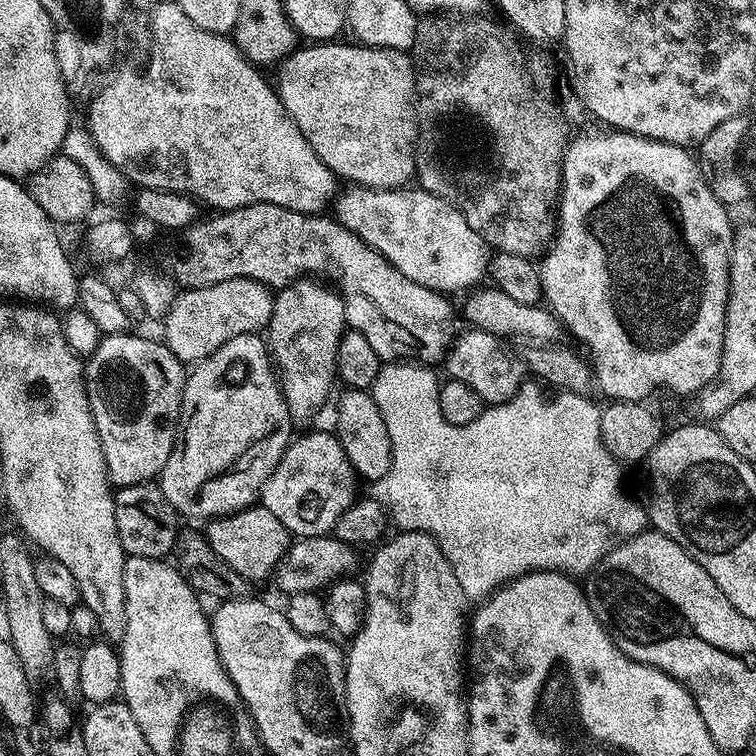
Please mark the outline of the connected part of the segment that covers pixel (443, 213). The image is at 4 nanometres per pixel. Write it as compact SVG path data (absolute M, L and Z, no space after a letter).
M348 186L345 188L348 189L345 192L343 189L334 200L335 219L343 228L362 238L366 246L378 250L378 254L382 254L395 268L402 270L406 278L427 288L435 288L441 294L460 291L463 293L465 290L475 289L483 281L480 279L485 279L490 249L477 232L470 230L470 222L462 218L462 214L450 201L425 192L419 186L403 188Z

